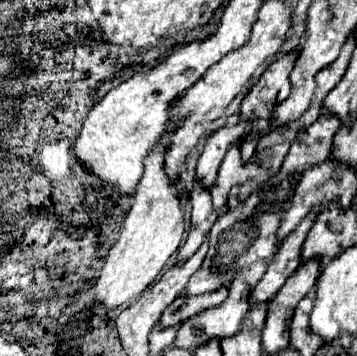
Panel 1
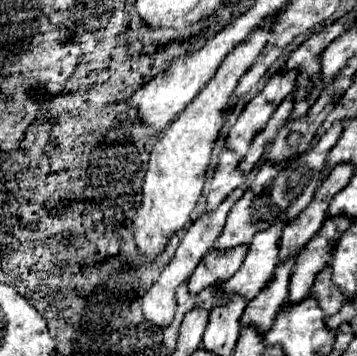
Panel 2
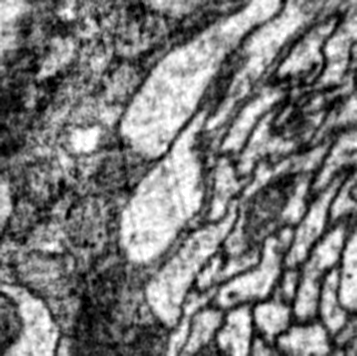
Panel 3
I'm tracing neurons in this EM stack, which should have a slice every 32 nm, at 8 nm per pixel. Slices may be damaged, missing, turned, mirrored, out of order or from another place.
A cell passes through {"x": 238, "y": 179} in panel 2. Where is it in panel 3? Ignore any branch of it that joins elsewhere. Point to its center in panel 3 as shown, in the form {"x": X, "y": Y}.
{"x": 228, "y": 186}

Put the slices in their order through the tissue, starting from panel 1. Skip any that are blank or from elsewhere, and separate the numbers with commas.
1, 3, 2

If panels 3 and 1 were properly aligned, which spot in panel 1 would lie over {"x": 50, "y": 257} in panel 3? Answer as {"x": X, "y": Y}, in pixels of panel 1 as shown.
{"x": 22, "y": 292}

